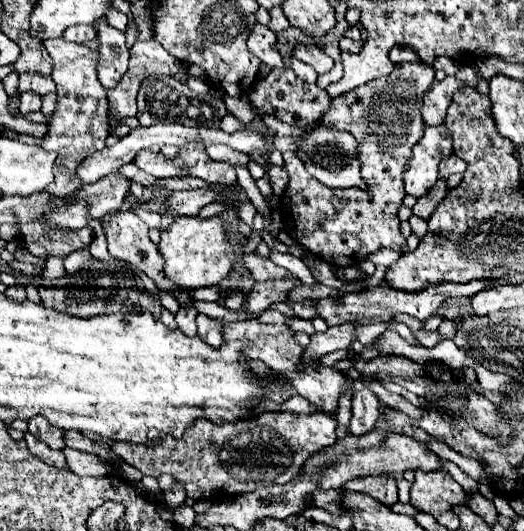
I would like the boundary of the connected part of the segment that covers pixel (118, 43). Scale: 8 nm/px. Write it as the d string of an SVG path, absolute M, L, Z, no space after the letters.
M99 20L99 34L97 34L101 46L99 46L99 64L97 64L97 74L99 82L103 84L105 90L115 88L119 84L121 76L127 72L127 62L129 62L129 50L125 46L125 34L111 28L103 20Z

